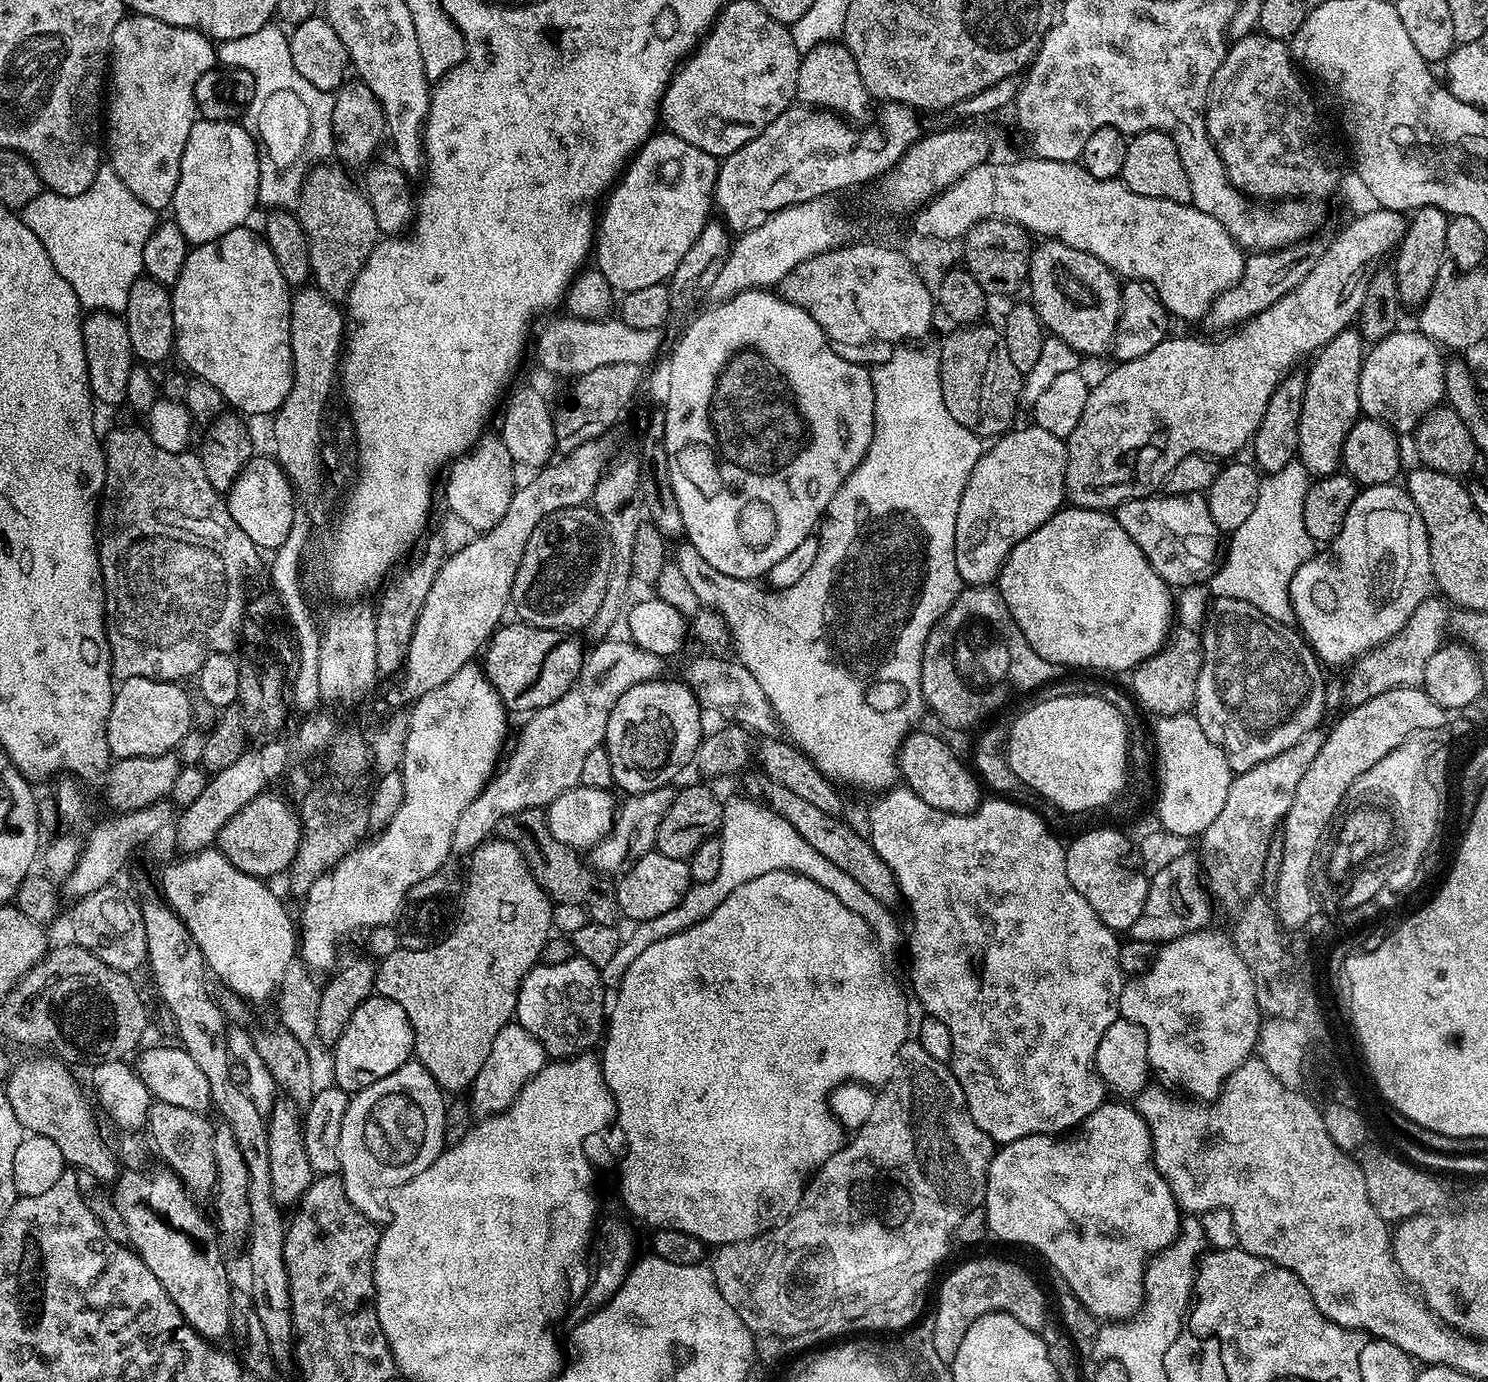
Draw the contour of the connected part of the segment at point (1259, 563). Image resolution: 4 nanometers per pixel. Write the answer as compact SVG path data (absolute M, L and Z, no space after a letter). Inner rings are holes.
M1299 458L1286 462L1282 470L1269 472L1261 479L1258 503L1246 522L1231 533L1229 540L1232 541L1229 544L1227 541L1216 571L1206 581L1213 597L1242 598L1242 602L1258 606L1258 610L1262 610L1266 618L1274 618L1274 622L1293 623L1290 582L1298 566L1314 555L1314 542L1310 534L1306 534L1306 522L1302 518L1309 483L1308 471Z

